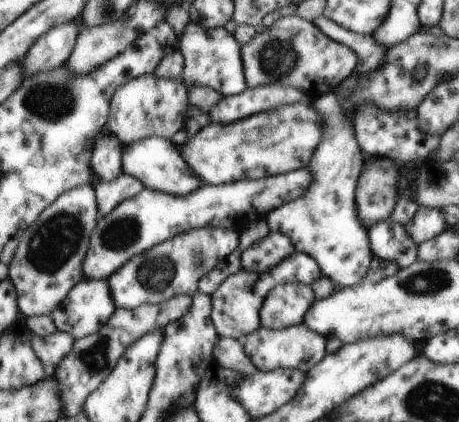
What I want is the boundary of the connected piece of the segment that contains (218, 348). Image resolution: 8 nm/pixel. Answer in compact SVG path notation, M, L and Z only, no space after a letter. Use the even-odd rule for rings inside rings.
M219 337L211 352L212 360L224 368L249 375L258 371L249 356L243 351L242 340L232 337Z

